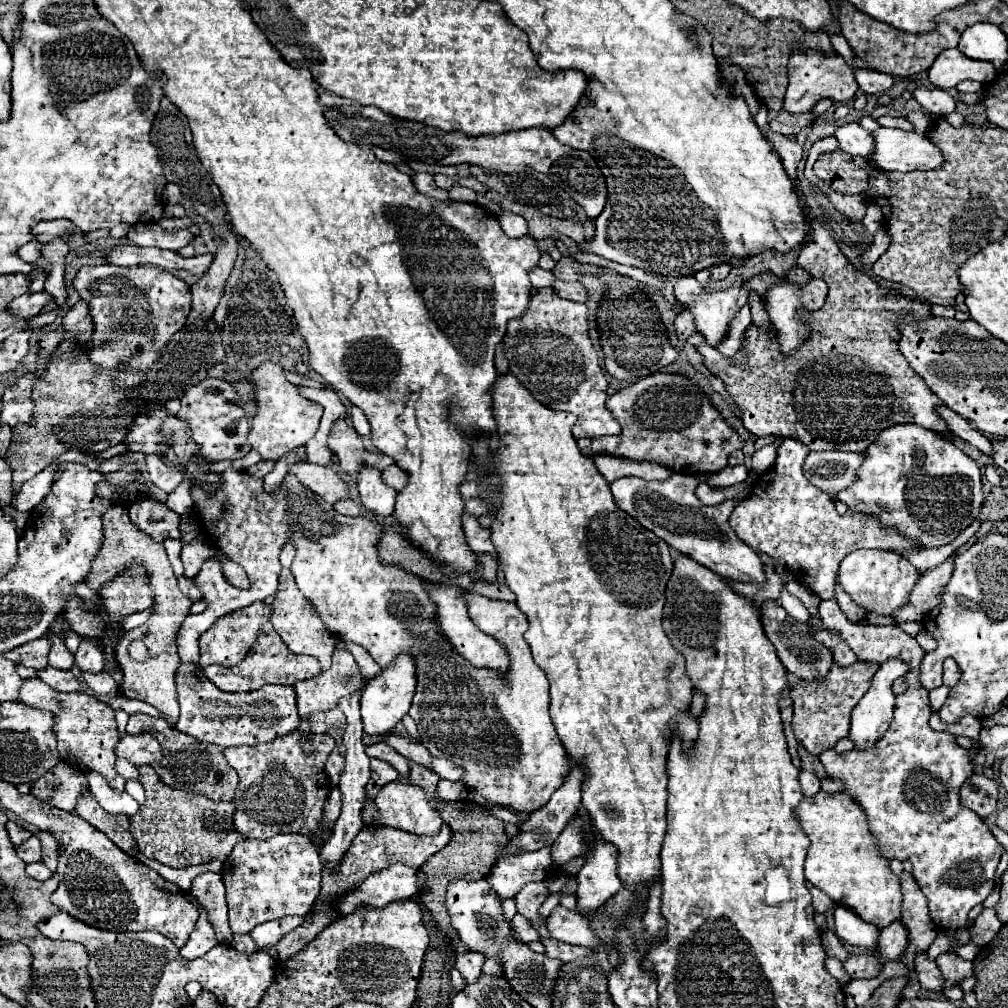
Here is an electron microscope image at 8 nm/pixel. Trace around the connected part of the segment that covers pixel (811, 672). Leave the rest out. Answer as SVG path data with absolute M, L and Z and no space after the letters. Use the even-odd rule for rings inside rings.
M764 601L760 611L762 611L762 625L766 631L766 637L776 647L776 653L778 653L780 661L784 663L786 671L804 681L824 679L832 667L832 651L828 647L824 647L822 643L818 643L806 625L800 625L796 619L788 617L788 613L784 611L784 607L778 601Z

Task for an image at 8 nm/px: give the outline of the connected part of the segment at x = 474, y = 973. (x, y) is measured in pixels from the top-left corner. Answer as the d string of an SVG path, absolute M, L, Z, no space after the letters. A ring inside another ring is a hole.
M464 953L456 957L456 969L461 973L467 983L476 983L482 977L484 957L480 953Z

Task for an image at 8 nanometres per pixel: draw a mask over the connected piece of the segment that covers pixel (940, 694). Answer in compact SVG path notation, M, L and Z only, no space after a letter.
M945 685L935 688L929 692L929 699L933 712L938 711L940 707L942 707L949 695L949 692L950 688Z

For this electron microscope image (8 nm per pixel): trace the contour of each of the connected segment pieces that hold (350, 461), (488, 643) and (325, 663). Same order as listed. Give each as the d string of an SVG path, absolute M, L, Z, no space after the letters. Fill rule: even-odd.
M346 411L346 415L340 417L340 421L334 421L330 435L328 435L328 447L338 455L340 467L348 475L352 475L352 479L356 479L356 471L358 471L360 463L366 463L366 465L372 465L378 469L386 469L388 465L394 463L394 459L388 455L382 455L382 453L374 455L374 453L364 451L362 437L352 427L348 411Z
M430 583L430 597L436 601L438 605L438 621L442 625L442 633L450 639L450 643L464 655L464 659L472 661L472 665L476 667L490 667L490 669L496 669L496 671L504 671L508 667L508 653L504 651L504 647L484 635L480 629L476 629L476 625L470 621L468 617L468 611L466 611L466 601L460 597L460 587L454 587L454 585L448 585L448 583Z
M290 569L280 573L280 585L278 585L276 601L272 603L272 619L270 621L276 629L276 633L282 637L282 641L288 645L288 649L292 649L292 653L314 655L320 661L322 669L330 669L330 657L332 657L332 651L336 649L336 637L332 637L332 633L326 629L326 625L322 623L314 605L298 591Z

